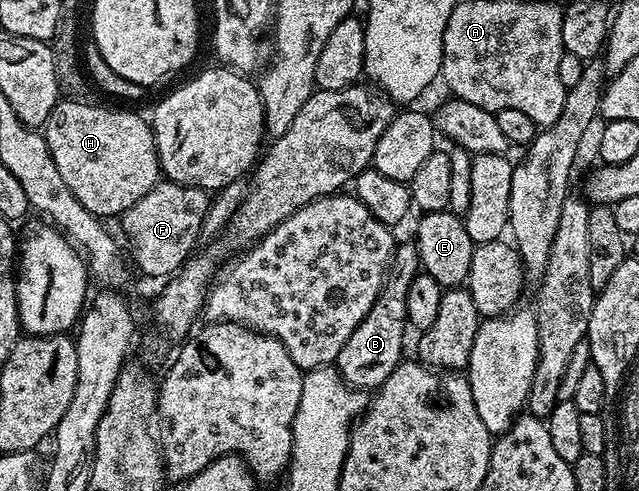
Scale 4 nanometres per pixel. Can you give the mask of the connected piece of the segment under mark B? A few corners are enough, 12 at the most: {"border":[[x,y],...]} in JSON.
{"border":[[401,243],[370,313],[334,366],[357,391],[402,362],[415,243]]}

